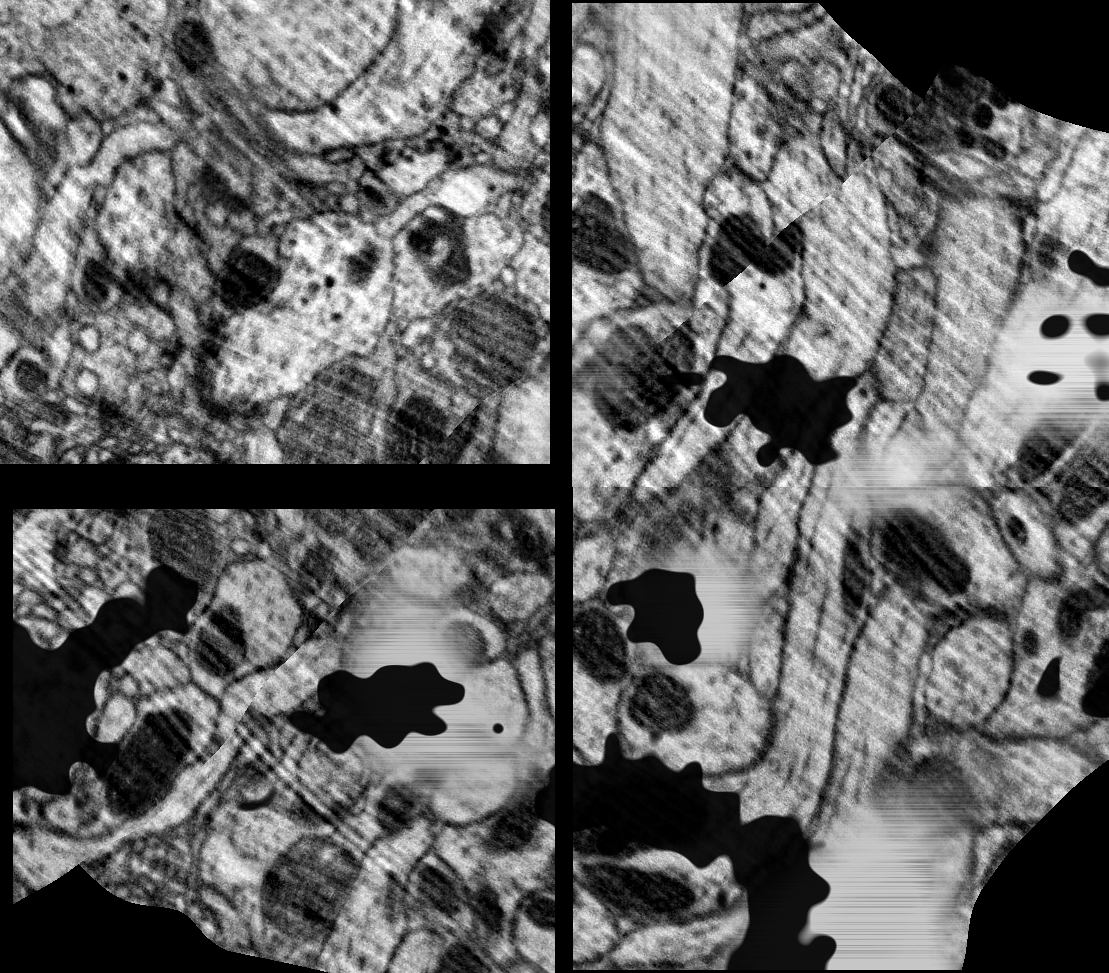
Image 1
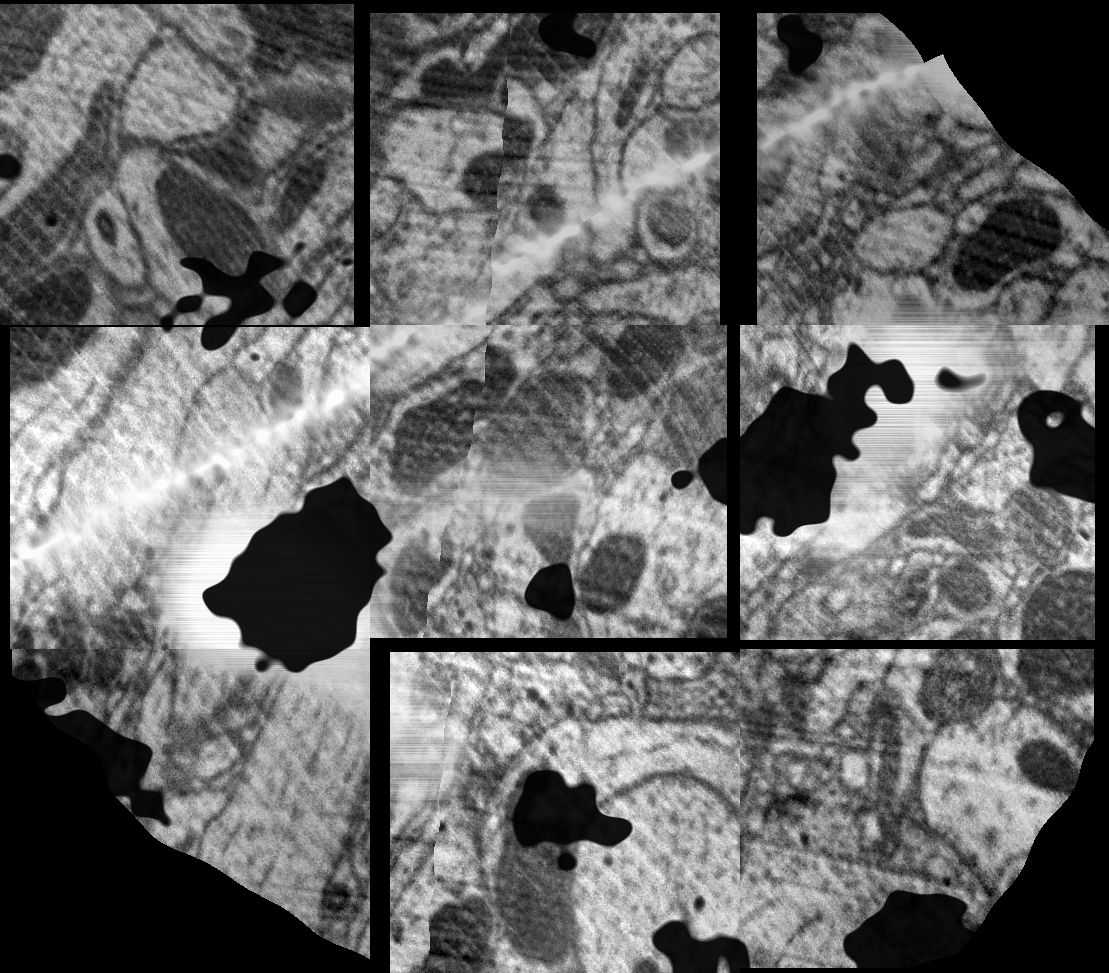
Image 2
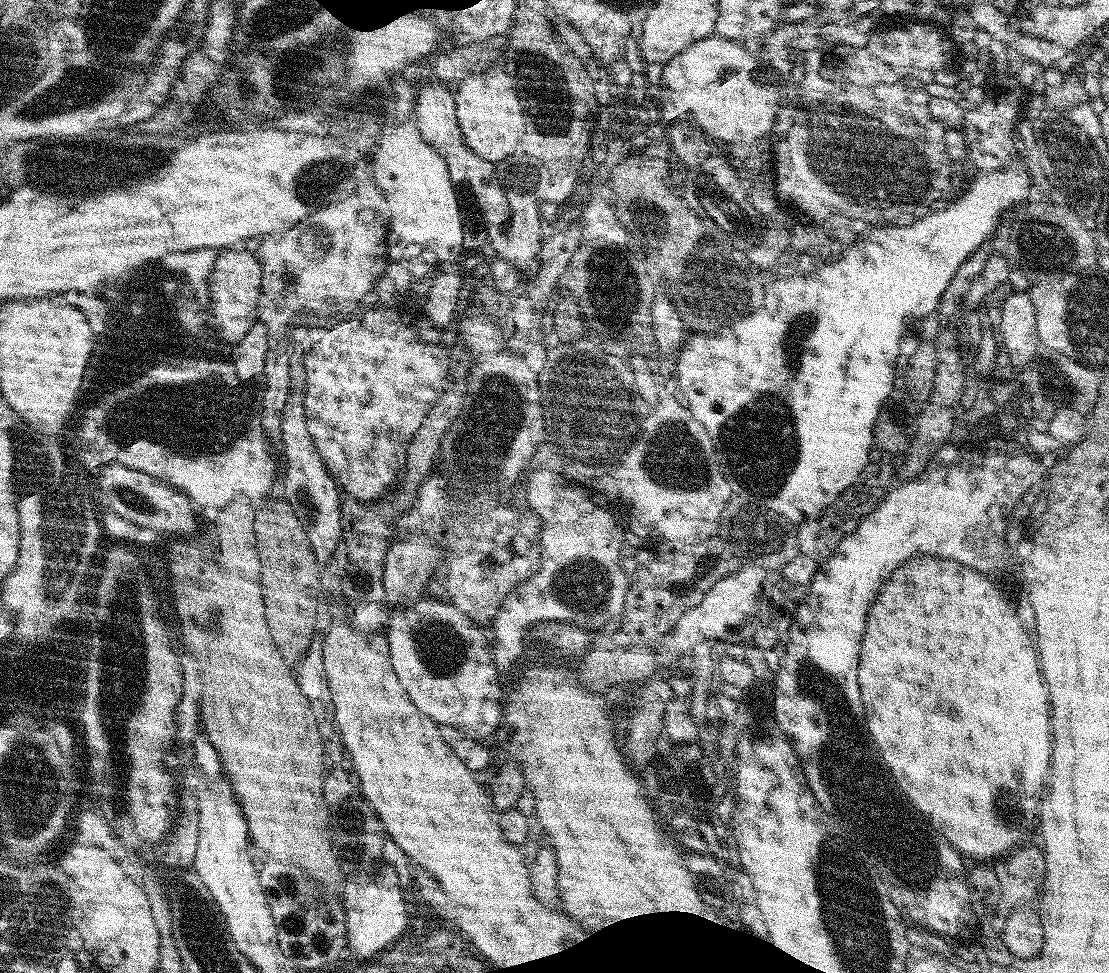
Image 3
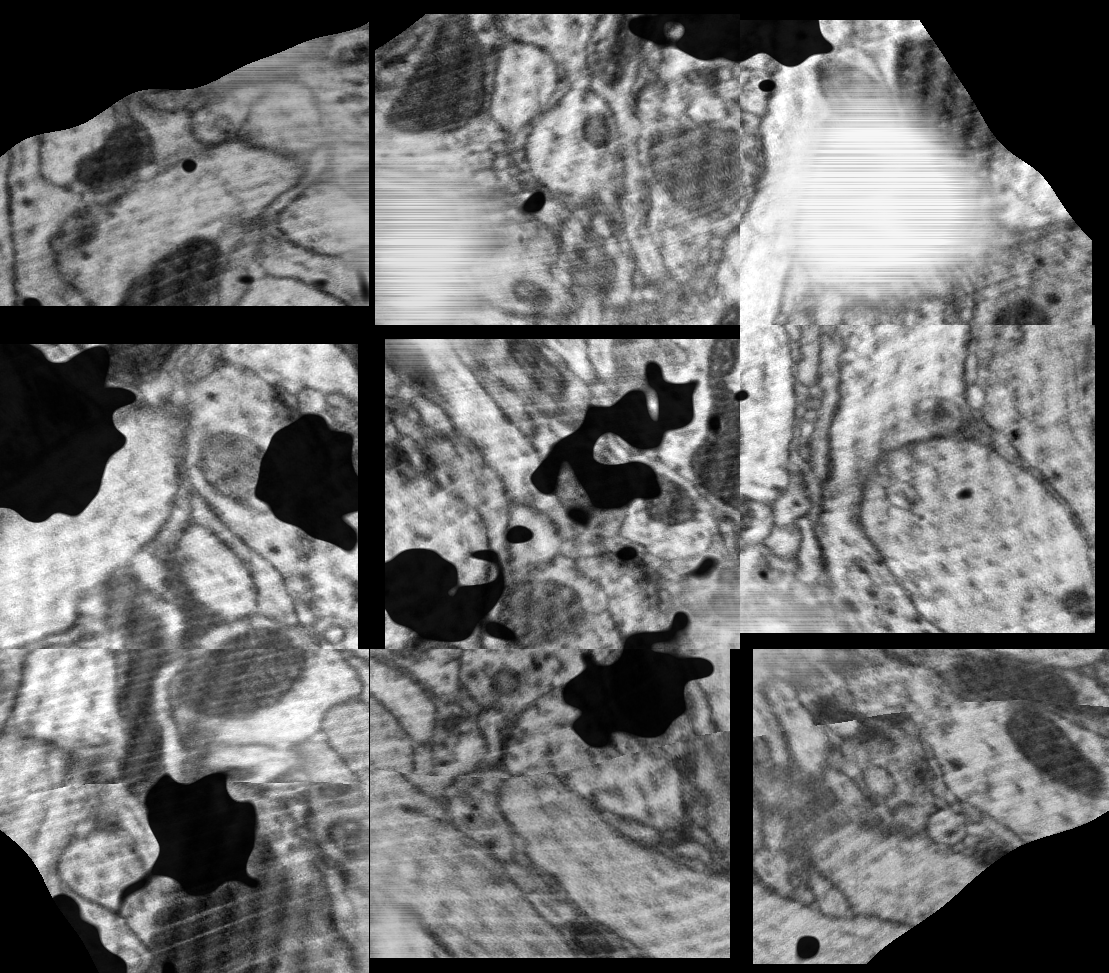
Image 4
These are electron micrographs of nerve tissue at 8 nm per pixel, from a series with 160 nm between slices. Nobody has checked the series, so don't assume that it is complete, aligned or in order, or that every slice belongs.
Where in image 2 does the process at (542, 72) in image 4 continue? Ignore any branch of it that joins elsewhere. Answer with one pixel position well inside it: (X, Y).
(912, 242)

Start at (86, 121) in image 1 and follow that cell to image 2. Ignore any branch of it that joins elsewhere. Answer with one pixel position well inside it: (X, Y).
(853, 775)

